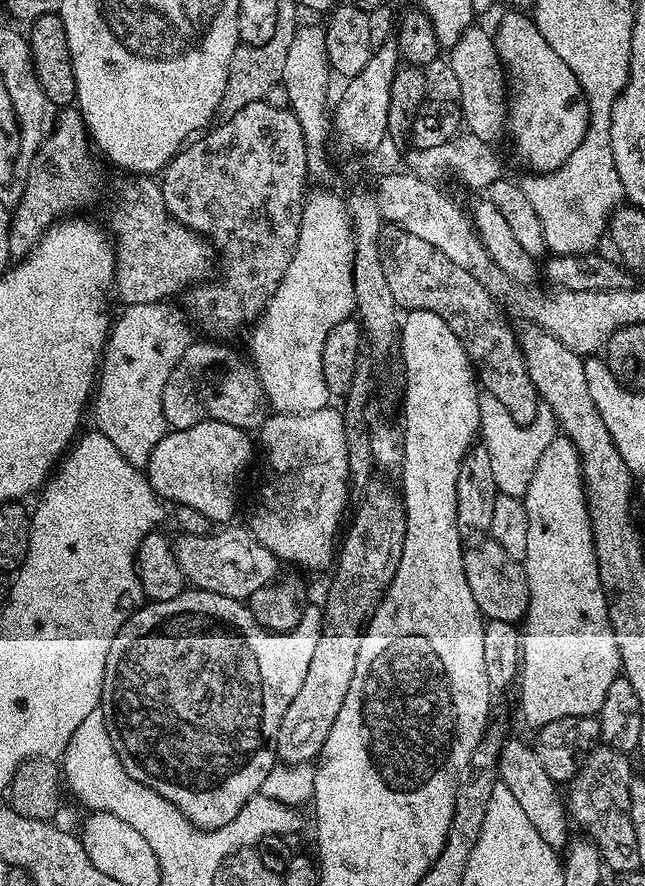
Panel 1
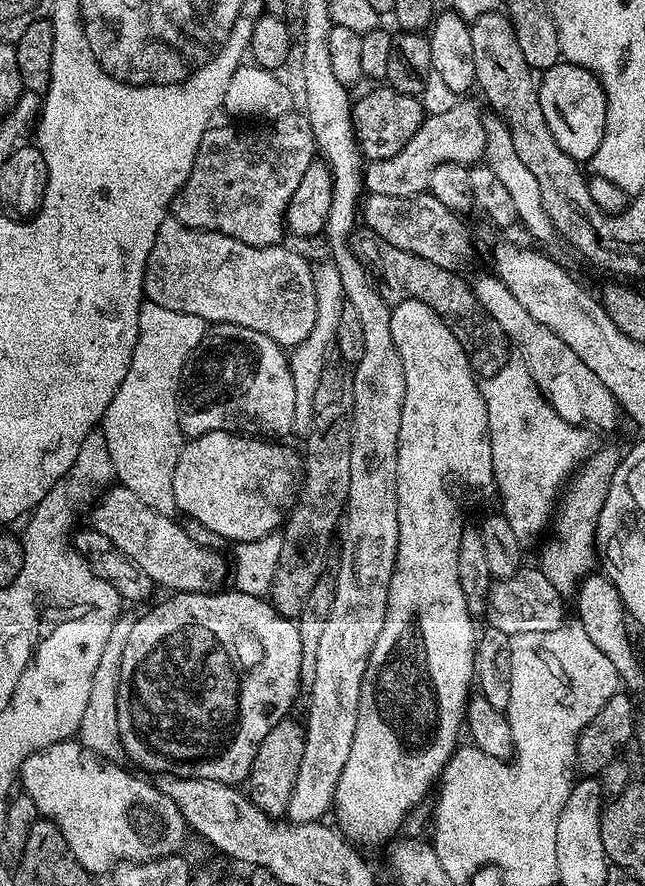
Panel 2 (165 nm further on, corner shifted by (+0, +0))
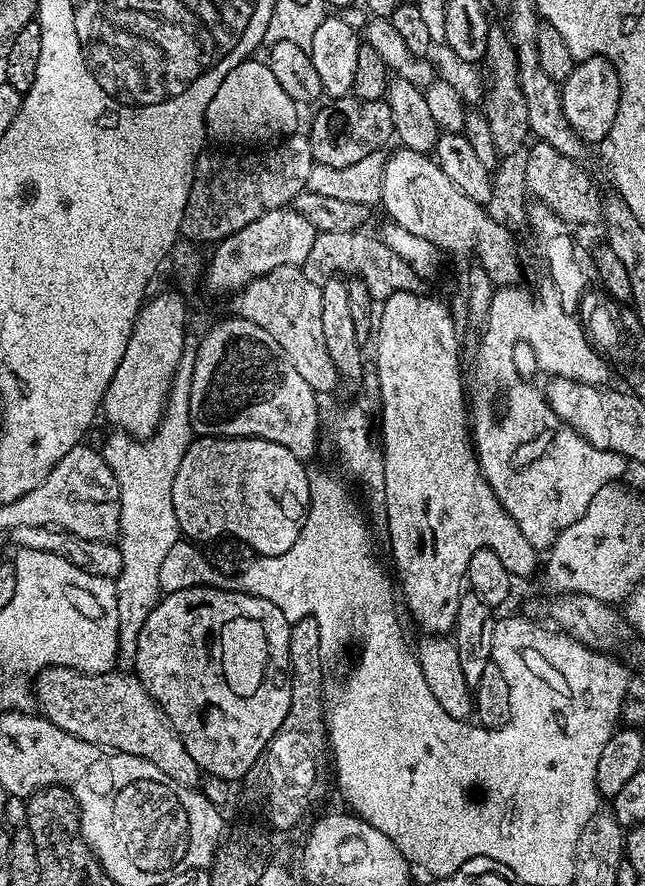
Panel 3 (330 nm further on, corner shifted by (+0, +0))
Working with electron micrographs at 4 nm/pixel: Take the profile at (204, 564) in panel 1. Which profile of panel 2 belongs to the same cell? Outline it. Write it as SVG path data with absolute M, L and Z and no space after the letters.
M123 486L109 487L92 512L91 527L108 538L112 545L152 579L153 585L169 588L169 593L211 592L219 589L228 576L224 552L203 548L186 534L183 523L172 516L163 516L156 508L146 506L134 490Z

